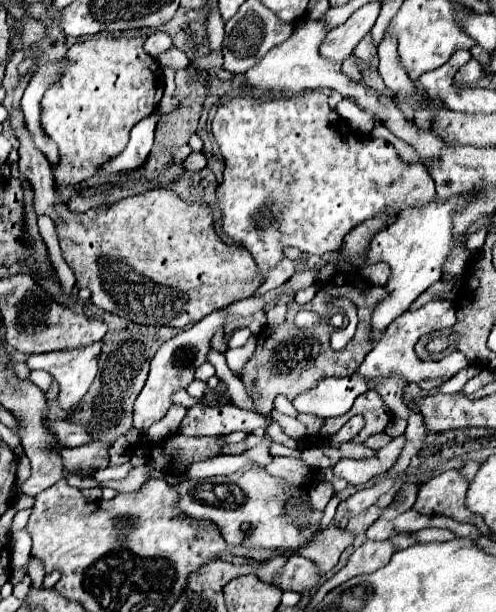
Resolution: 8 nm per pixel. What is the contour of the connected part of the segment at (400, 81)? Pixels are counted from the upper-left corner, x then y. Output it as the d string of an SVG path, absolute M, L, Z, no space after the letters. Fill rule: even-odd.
M385 38L379 44L379 74L393 94L409 100L417 94L413 80L409 80L405 68L401 68L397 60L397 42L393 38Z

